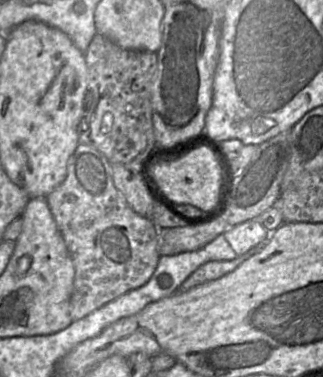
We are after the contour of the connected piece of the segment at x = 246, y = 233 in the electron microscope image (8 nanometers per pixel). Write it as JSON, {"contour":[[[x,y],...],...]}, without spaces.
{"contour":[[[252,219],[234,226],[223,233],[225,239],[238,256],[265,241],[269,237],[268,231],[259,219]]]}

